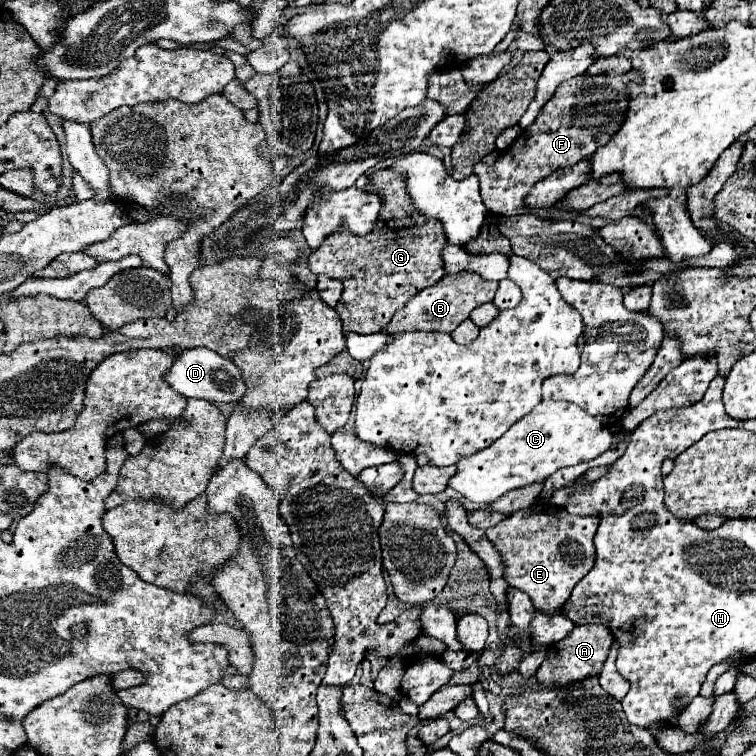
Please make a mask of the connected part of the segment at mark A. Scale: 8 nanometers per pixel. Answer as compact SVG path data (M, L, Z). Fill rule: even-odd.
M579 625L565 639L547 647L547 657L541 663L535 677L543 687L571 685L571 683L581 683L587 677L599 677L611 645L613 637L605 625Z

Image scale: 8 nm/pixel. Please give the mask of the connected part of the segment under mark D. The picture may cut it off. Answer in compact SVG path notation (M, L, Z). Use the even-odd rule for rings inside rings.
M203 347L181 351L179 357L173 361L171 371L165 373L165 377L177 393L185 397L207 399L211 403L239 403L241 397L247 393L247 385L243 383L239 367L229 357L221 357L219 353Z

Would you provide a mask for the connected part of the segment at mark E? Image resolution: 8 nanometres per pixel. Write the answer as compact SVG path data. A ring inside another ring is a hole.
M537 501L529 509L521 509L513 513L511 517L503 519L495 527L487 529L487 539L497 547L497 551L505 559L505 577L511 587L525 591L537 611L559 611L565 601L569 599L573 587L577 585L579 579L583 579L595 565L595 545L593 537L597 533L597 523L599 519L593 517L583 517L583 515L569 515L563 507L553 507L547 501Z

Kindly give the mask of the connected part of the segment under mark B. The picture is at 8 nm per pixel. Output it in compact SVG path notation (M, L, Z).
M461 271L459 275L445 275L437 285L423 289L423 293L417 293L403 309L395 313L391 323L387 325L387 333L405 333L405 331L441 331L441 333L453 333L459 323L463 323L469 313L481 305L493 301L497 291L497 281L485 281L477 273Z

